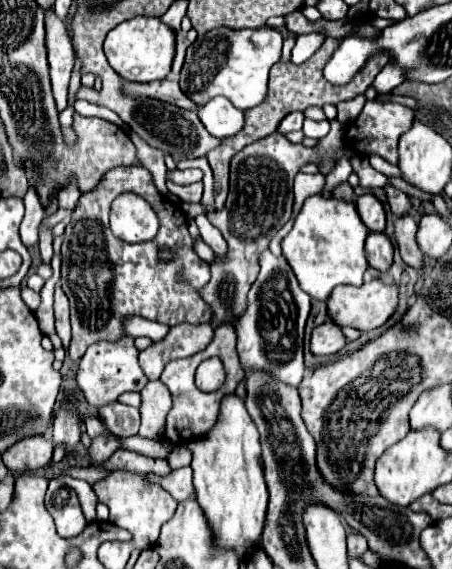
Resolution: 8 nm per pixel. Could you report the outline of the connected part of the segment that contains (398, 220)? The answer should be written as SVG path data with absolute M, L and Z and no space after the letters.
M410 214L394 218L394 236L396 236L396 242L398 242L400 256L406 264L420 270L424 256L422 256L422 252L418 252L416 230L418 230L418 226L416 226L416 222Z

